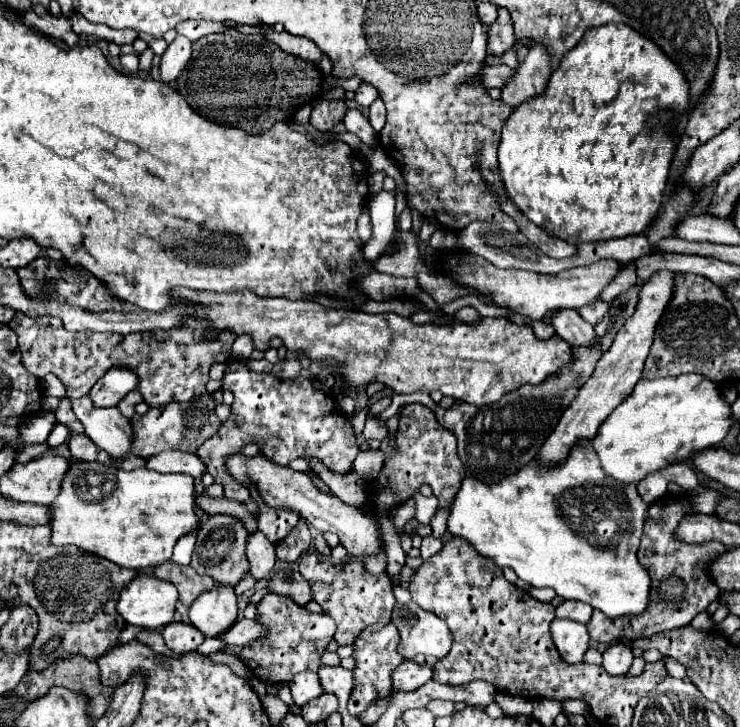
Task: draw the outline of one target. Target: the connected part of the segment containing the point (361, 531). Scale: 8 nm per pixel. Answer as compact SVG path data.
M238 453L234 457L228 457L226 465L228 465L228 469L236 481L246 483L246 479L250 477L258 485L260 495L264 497L264 501L270 507L290 507L290 509L298 511L300 517L306 523L310 523L310 527L318 529L320 533L326 533L326 531L336 533L340 537L340 543L346 547L348 555L370 557L370 555L378 555L382 551L382 535L380 535L376 519L366 515L364 511L352 507L352 505L342 503L332 493L322 493L320 489L316 489L316 485L312 483L312 479L306 473L294 471L290 467L274 465L264 455L246 457L246 455Z

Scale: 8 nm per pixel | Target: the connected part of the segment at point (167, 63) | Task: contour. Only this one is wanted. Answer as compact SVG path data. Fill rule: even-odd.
M178 35L178 37L168 45L168 49L164 51L162 61L160 61L162 81L170 83L170 81L174 81L174 79L180 75L180 71L186 67L188 59L190 59L190 53L192 53L190 47L192 47L192 43L190 43L186 37L182 37L182 35Z

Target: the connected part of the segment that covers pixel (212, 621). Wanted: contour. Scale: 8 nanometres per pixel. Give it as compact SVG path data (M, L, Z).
M216 585L190 605L190 623L206 637L218 637L236 623L236 593L232 585Z

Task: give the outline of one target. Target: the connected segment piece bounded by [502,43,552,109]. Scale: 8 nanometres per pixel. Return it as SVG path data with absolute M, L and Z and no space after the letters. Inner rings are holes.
M540 43L530 47L512 81L502 89L502 103L516 109L546 89L550 77L550 57Z

